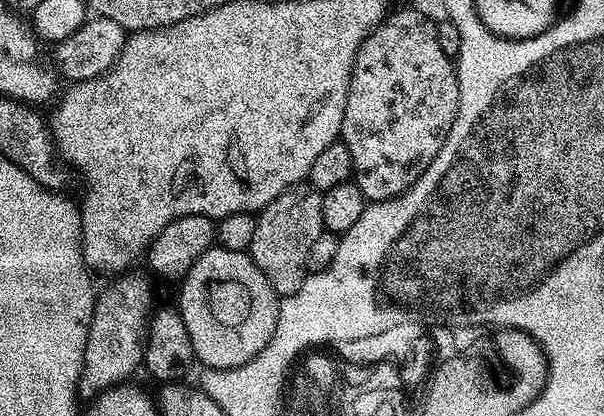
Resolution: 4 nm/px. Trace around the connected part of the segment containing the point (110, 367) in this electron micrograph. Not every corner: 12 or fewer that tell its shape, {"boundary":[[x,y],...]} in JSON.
{"boundary":[[117,277],[96,296],[81,399],[144,360],[152,286]]}

